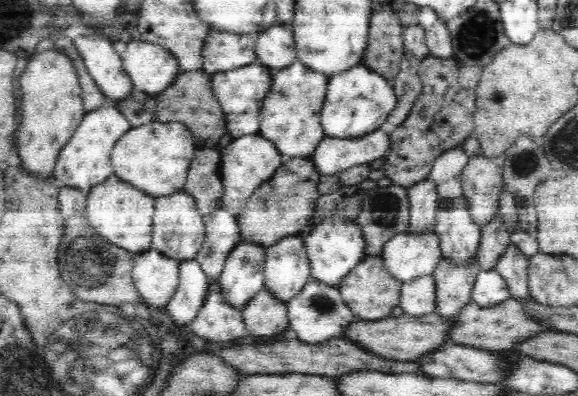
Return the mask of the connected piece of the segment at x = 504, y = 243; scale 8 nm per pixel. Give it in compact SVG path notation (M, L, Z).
M498 211L494 219L481 227L481 242L477 252L477 263L480 270L494 270L501 257L510 246L510 234L503 223L501 213Z

